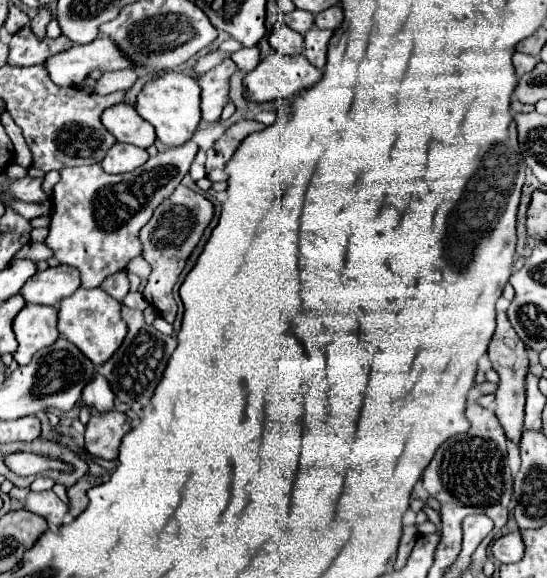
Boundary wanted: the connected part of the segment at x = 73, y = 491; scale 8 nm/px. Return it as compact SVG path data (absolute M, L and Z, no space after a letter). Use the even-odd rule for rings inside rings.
M86 474L86 478L80 478L72 488L68 488L70 514L72 514L74 518L80 516L80 514L88 508L88 496L86 496L86 492L88 492L92 486L98 486L98 484L102 484L102 478L96 478L96 476Z

